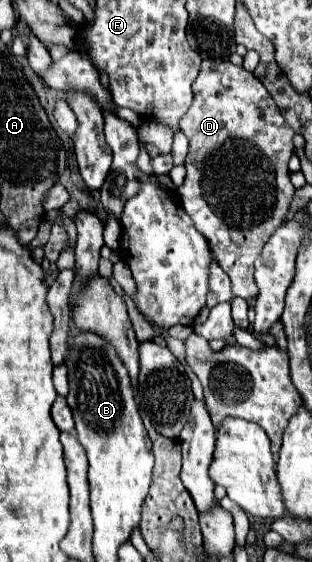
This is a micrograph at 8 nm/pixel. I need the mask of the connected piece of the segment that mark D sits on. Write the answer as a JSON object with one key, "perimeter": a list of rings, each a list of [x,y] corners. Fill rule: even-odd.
{"perimeter":[[[205,59],[201,71],[193,83],[193,107],[189,107],[185,119],[181,119],[181,131],[173,139],[173,163],[187,167],[185,183],[177,189],[185,213],[195,223],[195,229],[207,239],[213,259],[229,275],[233,285],[233,295],[243,299],[253,299],[257,295],[257,285],[253,279],[255,261],[261,255],[265,243],[273,231],[285,221],[295,187],[289,181],[287,161],[293,155],[293,135],[295,131],[283,119],[279,107],[275,105],[263,83],[243,67],[231,61],[215,63]]]}

